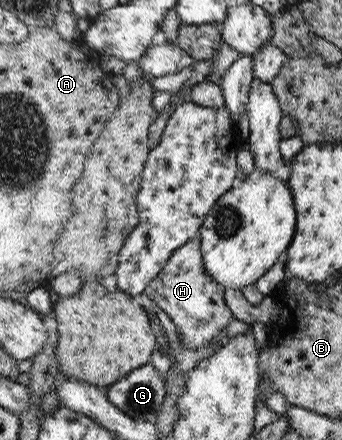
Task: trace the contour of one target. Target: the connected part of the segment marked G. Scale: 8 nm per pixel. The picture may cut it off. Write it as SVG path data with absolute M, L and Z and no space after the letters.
M149 363L134 370L124 379L107 389L108 398L115 406L140 422L157 423L169 390L161 372Z

